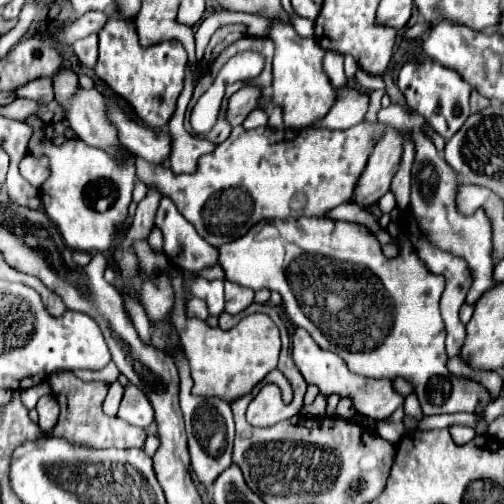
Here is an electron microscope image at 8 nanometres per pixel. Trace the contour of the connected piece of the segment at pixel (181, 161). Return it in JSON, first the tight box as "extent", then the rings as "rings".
{"extent":[169,75,217,173],"rings":[[[191,75],[185,81],[183,95],[177,101],[177,109],[169,121],[169,131],[173,135],[173,153],[169,159],[169,167],[175,173],[193,173],[197,169],[197,159],[205,153],[211,153],[217,145],[207,139],[193,139],[183,127],[183,111],[187,109],[187,103],[193,95],[193,81]]]}

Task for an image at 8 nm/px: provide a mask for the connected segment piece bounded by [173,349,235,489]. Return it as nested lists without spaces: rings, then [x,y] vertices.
[[[173,353],[175,365],[179,369],[181,375],[181,391],[179,391],[179,401],[181,401],[181,411],[185,417],[185,431],[187,431],[187,439],[189,439],[189,453],[191,453],[191,467],[197,475],[197,479],[209,489],[215,481],[215,477],[219,477],[223,473],[223,469],[227,469],[231,465],[231,453],[233,453],[233,413],[229,403],[225,403],[219,397],[197,397],[191,393],[193,381],[189,377],[189,367],[185,365],[185,357],[181,353]]]

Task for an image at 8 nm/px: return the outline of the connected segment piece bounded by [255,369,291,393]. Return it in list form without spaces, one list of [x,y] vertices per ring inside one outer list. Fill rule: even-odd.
[[[275,369],[275,371],[271,371],[271,373],[269,373],[269,375],[267,375],[267,377],[265,377],[257,387],[255,387],[255,389],[257,389],[257,393],[259,393],[259,391],[261,391],[261,387],[263,387],[263,385],[267,385],[267,383],[273,383],[273,385],[281,387],[281,391],[283,391],[283,389],[291,389],[289,381],[287,381],[287,379],[283,377],[283,373],[281,373],[281,371],[277,371],[277,369]]]

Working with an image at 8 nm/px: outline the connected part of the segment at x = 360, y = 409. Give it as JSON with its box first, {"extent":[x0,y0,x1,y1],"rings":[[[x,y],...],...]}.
{"extent":[291,327,403,421],"rings":[[[297,327],[293,337],[291,337],[291,357],[297,363],[297,369],[307,383],[317,385],[323,395],[337,393],[339,397],[349,397],[359,415],[381,421],[381,419],[389,417],[403,403],[403,397],[393,389],[393,381],[369,381],[365,377],[359,377],[359,375],[351,373],[337,353],[321,349],[311,339],[311,335],[301,327]]]}

